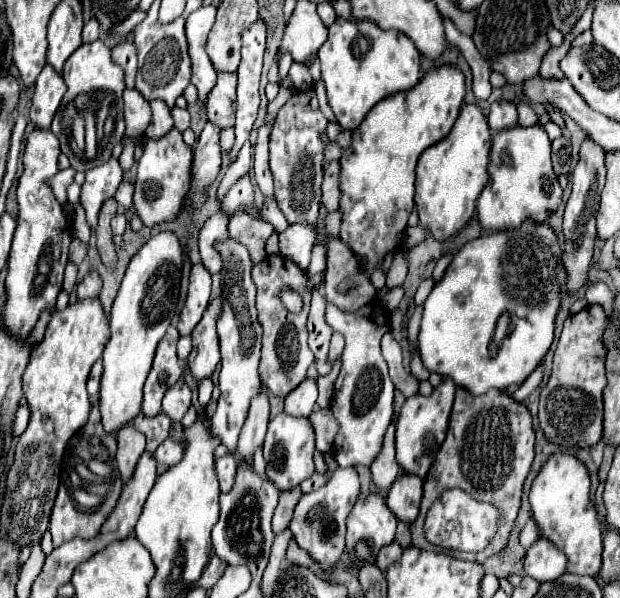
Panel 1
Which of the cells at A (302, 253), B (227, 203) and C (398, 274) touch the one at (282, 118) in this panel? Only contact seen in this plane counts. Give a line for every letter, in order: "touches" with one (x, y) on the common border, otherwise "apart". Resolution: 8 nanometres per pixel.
A: touches (301, 224)
B: apart
C: apart

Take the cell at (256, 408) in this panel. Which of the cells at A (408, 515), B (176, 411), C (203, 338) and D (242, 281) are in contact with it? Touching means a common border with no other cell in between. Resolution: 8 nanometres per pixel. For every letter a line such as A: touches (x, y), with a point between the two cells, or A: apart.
A: apart
B: apart
C: apart
D: touches (246, 418)

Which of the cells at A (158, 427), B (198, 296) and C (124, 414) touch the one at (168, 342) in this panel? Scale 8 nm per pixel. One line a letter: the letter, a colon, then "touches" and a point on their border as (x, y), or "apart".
A: touches (150, 416)
B: touches (177, 329)
C: touches (151, 366)

